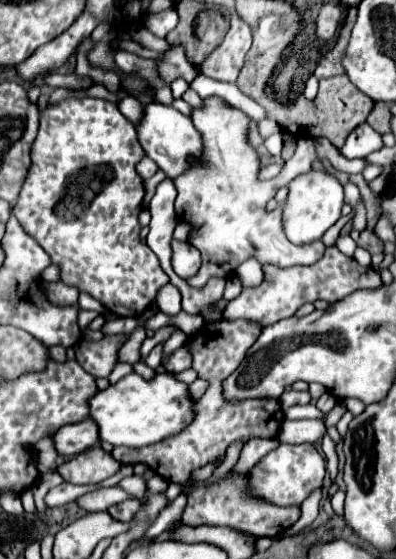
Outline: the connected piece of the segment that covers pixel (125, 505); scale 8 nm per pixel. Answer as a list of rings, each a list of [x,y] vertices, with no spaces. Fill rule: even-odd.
[[[128,499],[128,501],[122,501],[114,509],[108,509],[108,511],[120,521],[130,521],[134,517],[134,513],[138,511],[138,507],[140,507],[138,499]]]

